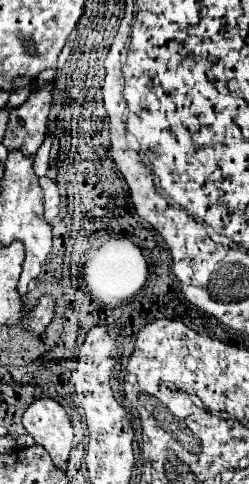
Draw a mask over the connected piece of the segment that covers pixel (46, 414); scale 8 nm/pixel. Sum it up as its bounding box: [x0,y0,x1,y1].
[23,398,73,468]

